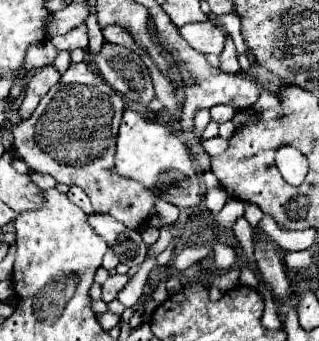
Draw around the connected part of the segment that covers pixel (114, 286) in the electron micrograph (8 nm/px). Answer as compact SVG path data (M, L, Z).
M115 274L115 276L109 276L107 282L101 286L103 288L103 300L105 302L111 302L117 298L117 294L129 284L129 276L121 276L121 274Z

